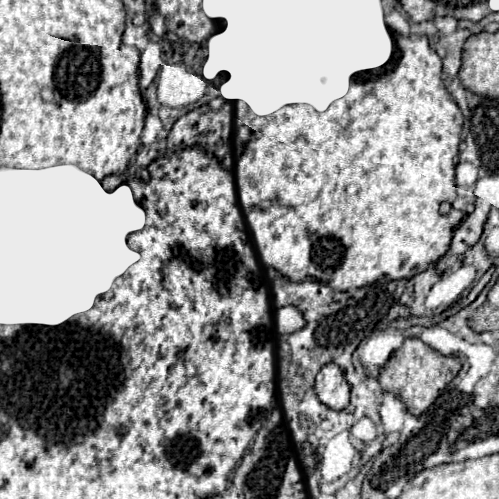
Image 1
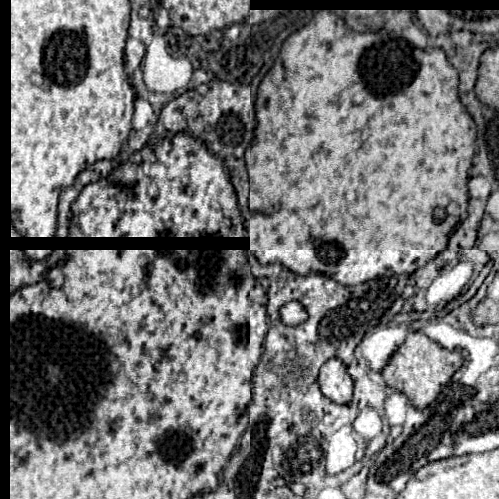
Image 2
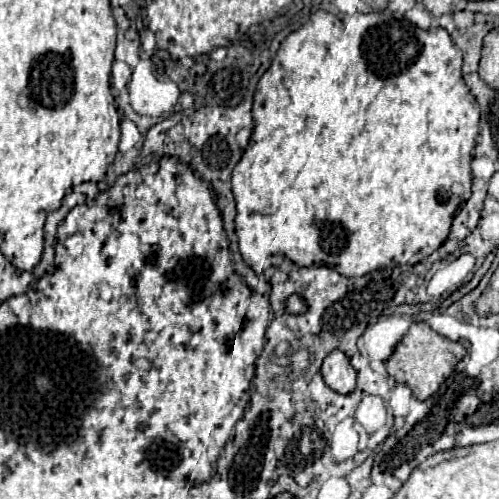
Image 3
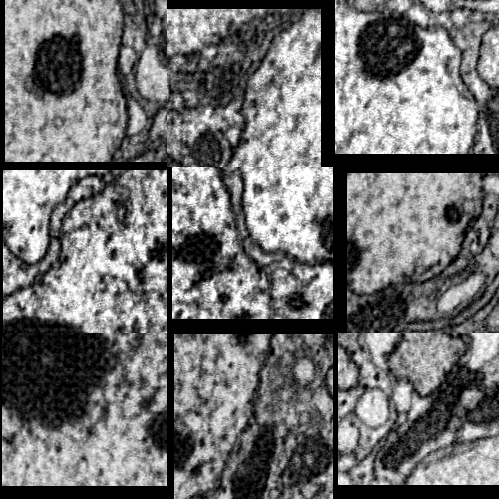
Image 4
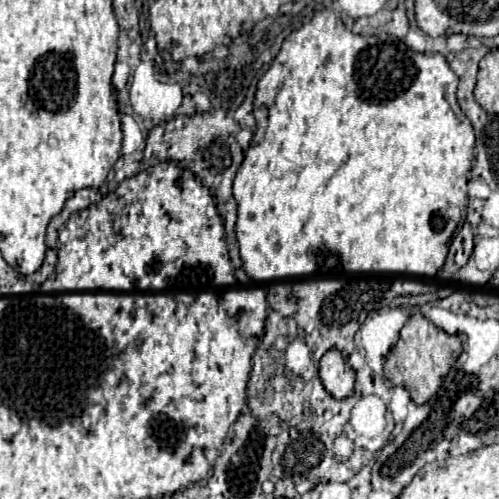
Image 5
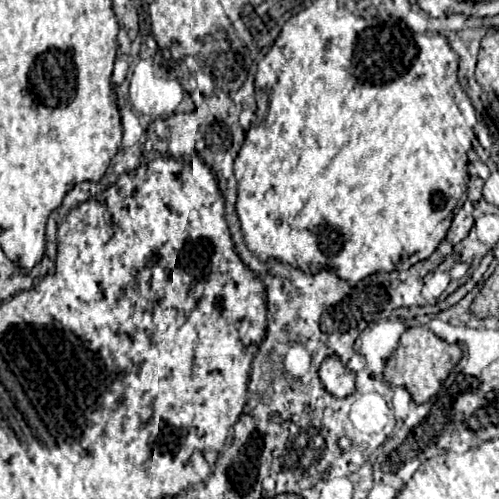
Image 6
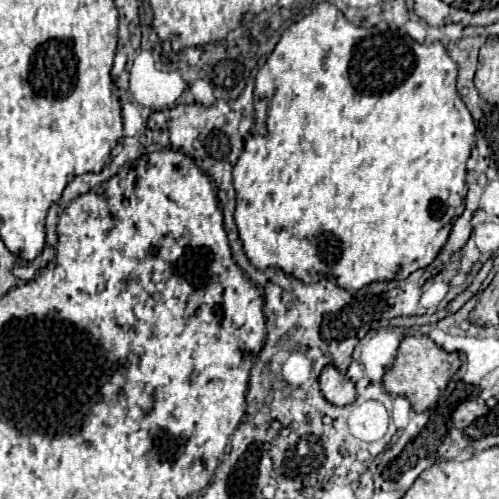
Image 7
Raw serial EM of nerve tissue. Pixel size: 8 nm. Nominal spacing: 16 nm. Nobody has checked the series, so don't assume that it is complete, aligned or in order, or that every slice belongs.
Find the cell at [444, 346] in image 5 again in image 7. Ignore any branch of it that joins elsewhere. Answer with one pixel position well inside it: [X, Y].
[421, 371]

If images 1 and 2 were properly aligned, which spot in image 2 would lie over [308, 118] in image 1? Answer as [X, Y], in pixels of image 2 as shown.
[330, 130]

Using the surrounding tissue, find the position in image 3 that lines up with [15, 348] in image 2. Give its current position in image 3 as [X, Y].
[3, 358]

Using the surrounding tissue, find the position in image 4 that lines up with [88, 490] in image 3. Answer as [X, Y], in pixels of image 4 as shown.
[93, 466]

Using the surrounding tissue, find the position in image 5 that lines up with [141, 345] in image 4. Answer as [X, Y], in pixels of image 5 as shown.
[140, 345]

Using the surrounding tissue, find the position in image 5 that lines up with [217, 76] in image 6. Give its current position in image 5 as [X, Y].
[215, 95]

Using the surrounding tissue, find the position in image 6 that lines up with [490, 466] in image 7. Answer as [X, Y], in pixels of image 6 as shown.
[491, 458]

